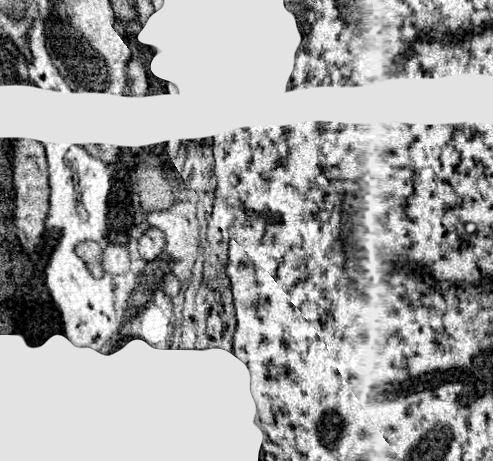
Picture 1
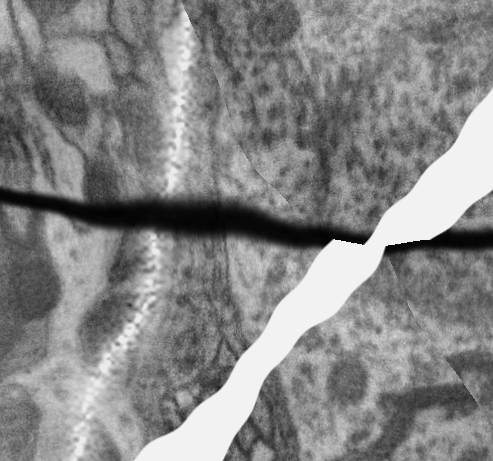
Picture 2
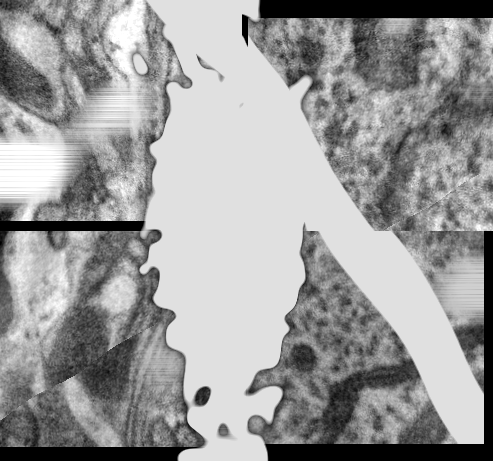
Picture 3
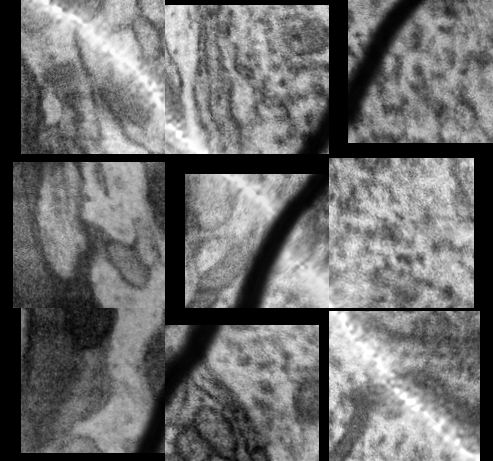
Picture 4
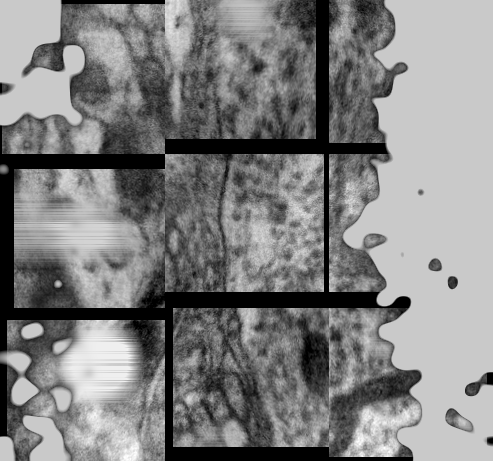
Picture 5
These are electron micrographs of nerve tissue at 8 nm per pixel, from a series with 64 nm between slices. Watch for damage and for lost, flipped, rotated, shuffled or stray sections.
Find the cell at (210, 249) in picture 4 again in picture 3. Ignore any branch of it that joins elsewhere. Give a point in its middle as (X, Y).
(107, 211)

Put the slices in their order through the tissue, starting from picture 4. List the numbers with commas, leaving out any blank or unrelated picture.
4, 2, 5, 1, 3

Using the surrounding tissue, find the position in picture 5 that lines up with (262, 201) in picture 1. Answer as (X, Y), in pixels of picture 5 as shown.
(270, 186)

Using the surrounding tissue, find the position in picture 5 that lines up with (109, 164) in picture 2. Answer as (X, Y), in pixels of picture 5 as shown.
(133, 127)

